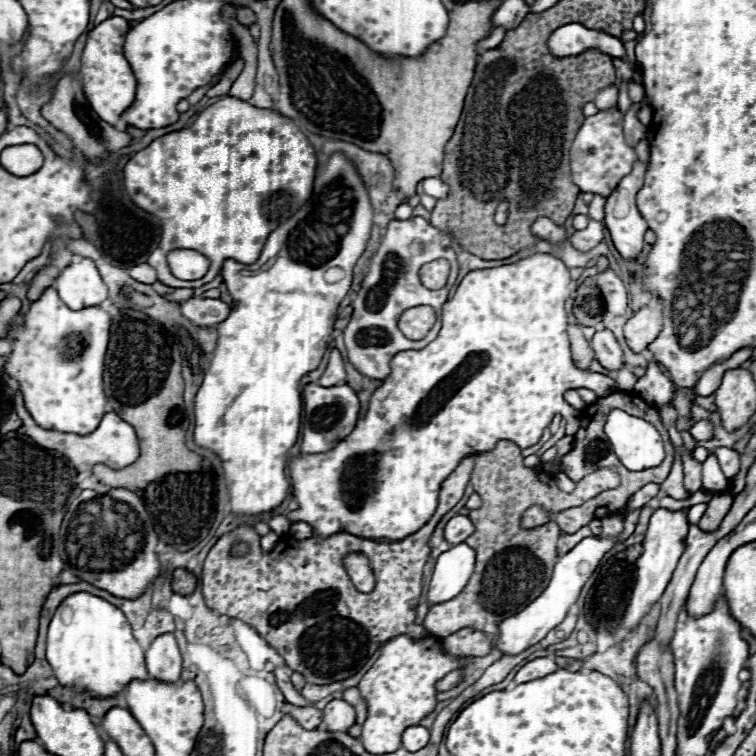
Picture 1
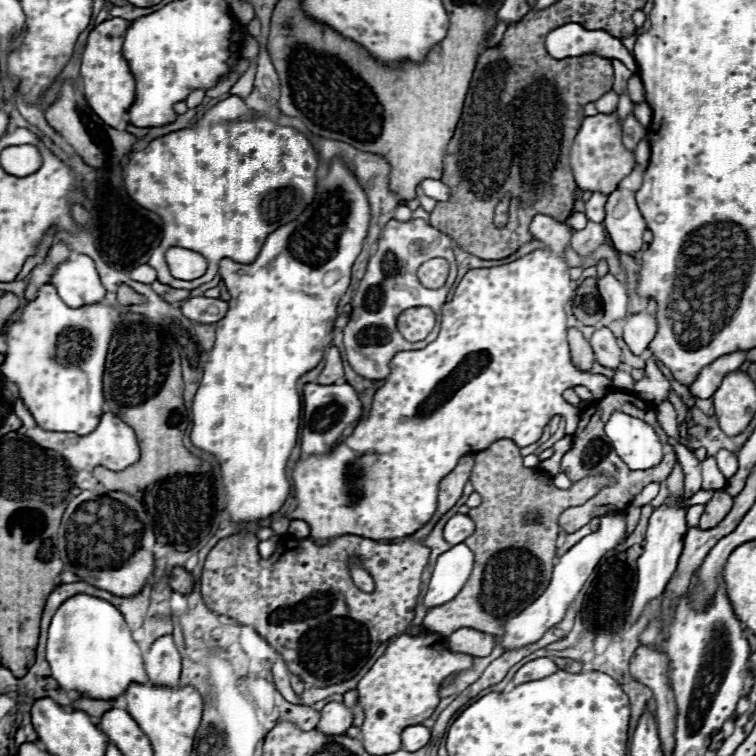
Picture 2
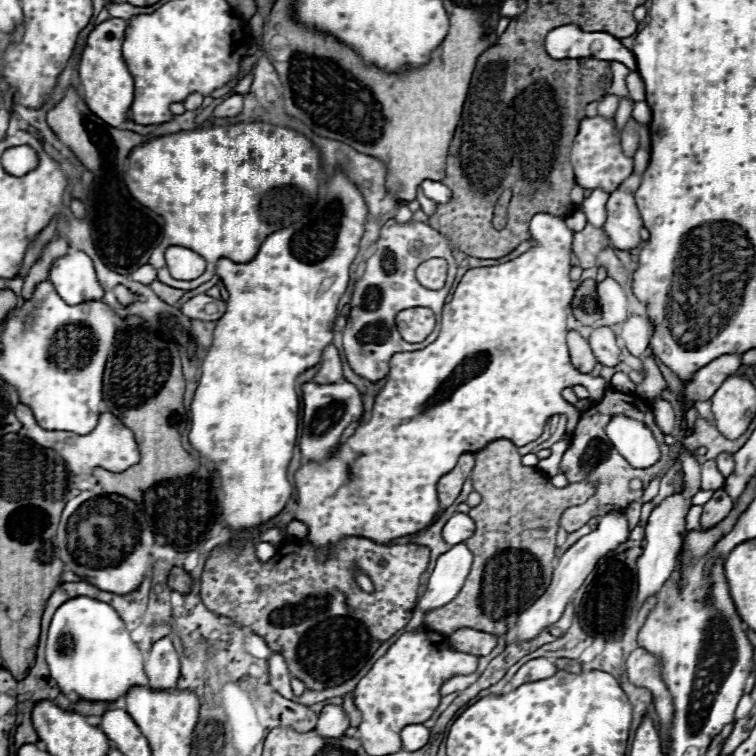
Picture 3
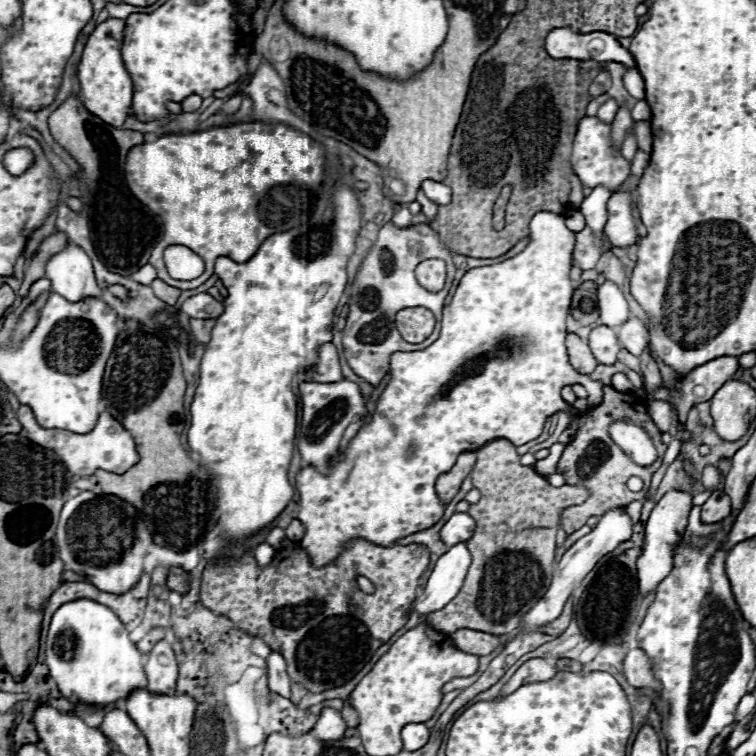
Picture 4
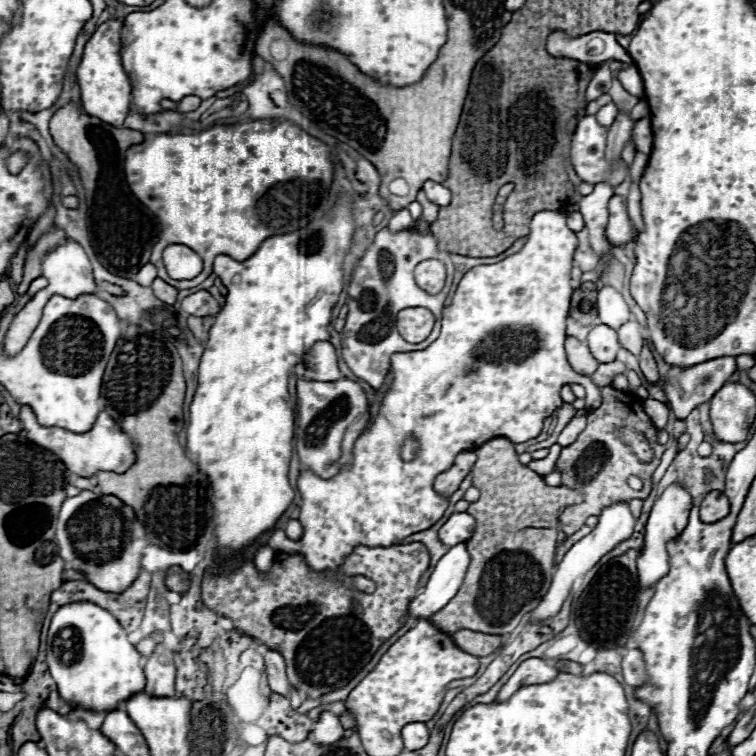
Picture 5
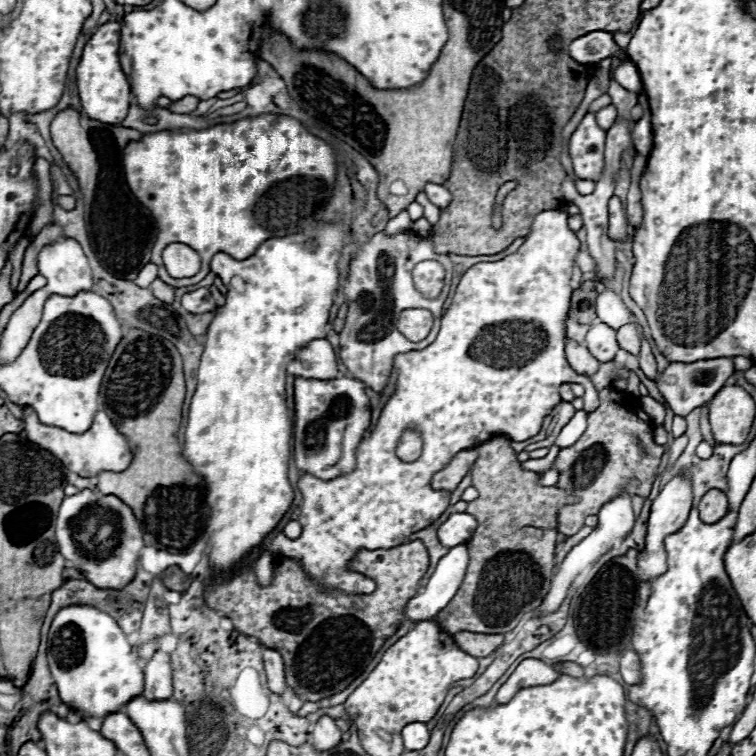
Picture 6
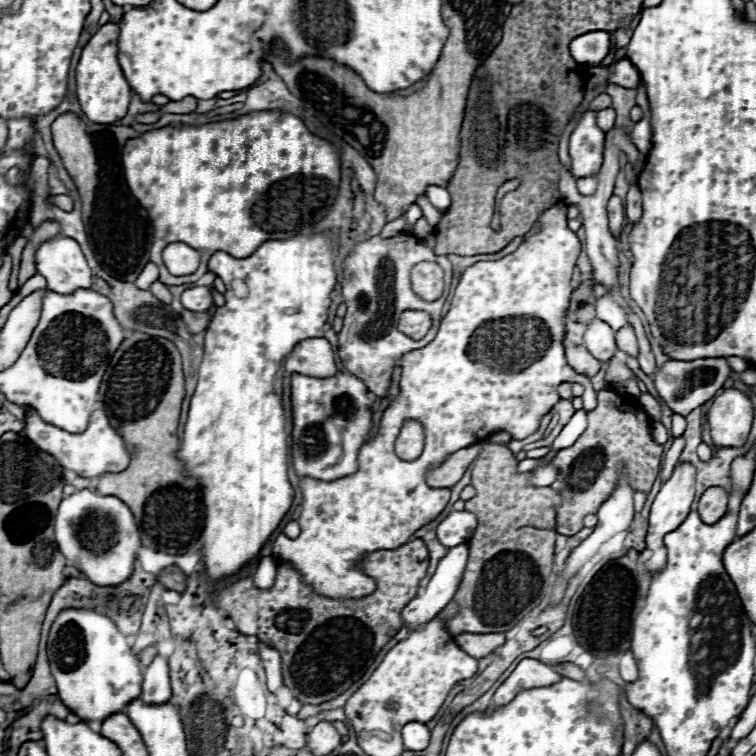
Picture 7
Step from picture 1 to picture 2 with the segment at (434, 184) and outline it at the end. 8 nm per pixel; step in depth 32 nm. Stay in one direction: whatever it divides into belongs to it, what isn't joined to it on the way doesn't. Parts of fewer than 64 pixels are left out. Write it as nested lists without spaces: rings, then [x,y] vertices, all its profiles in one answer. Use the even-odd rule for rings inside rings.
[[[424,180],[422,182],[422,190],[424,190],[424,194],[426,196],[430,196],[430,198],[434,198],[434,200],[448,200],[448,196],[450,196],[450,188],[446,186],[446,184],[442,184],[440,180]]]

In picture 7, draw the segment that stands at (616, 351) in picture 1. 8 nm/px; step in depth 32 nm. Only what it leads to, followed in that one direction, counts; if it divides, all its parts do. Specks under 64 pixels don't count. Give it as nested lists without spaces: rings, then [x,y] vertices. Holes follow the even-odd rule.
[[[594,318],[588,324],[588,330],[584,332],[584,346],[598,360],[602,360],[602,362],[610,360],[614,356],[614,352],[616,352],[616,342],[614,342],[612,328],[608,324],[604,324],[602,320]]]

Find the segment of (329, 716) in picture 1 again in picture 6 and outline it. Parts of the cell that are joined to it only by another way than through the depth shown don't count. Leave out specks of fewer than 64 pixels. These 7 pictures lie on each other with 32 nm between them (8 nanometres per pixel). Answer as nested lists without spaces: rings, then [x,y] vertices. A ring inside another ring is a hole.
[[[320,718],[316,724],[314,724],[314,730],[308,734],[308,742],[320,750],[320,752],[326,752],[326,750],[332,750],[336,744],[340,744],[342,740],[342,732],[338,730],[336,722],[332,718]]]

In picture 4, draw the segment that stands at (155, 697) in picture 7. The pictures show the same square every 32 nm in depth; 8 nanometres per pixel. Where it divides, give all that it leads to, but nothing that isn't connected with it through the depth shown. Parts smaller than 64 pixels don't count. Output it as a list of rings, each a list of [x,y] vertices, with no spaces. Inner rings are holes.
[[[162,640],[158,642],[152,652],[146,656],[146,676],[148,676],[148,692],[156,694],[174,694],[178,664],[174,650]]]

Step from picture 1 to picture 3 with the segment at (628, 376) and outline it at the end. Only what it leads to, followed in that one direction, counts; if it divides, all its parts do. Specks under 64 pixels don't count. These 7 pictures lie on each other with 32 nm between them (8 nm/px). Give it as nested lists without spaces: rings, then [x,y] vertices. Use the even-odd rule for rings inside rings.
[[[616,372],[610,380],[610,386],[616,386],[616,390],[624,390],[624,392],[634,392],[634,384],[630,382],[626,372]]]

